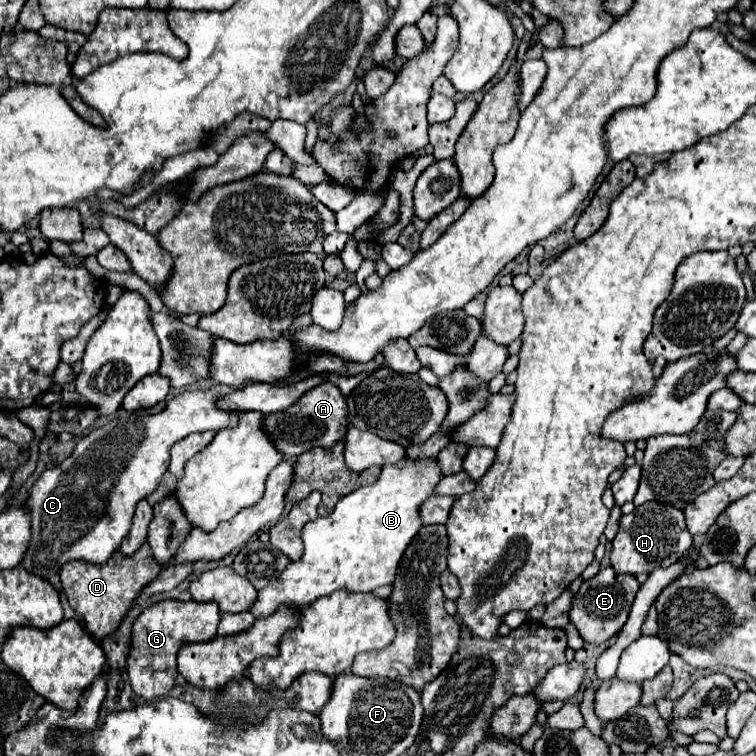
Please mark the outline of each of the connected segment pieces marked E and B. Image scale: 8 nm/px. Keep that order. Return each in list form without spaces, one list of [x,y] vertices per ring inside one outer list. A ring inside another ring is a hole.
[[[612,567],[600,569],[600,573],[588,581],[584,581],[572,601],[570,609],[570,621],[578,629],[584,643],[602,645],[608,643],[612,637],[618,635],[620,627],[628,621],[628,611],[632,609],[632,599],[636,597],[636,591],[640,589],[640,583],[632,575],[620,575]]]
[[[404,457],[396,465],[384,465],[376,483],[352,491],[336,503],[328,517],[318,517],[304,525],[302,559],[292,561],[276,583],[258,591],[258,599],[250,613],[254,617],[266,617],[282,603],[304,609],[308,603],[338,589],[374,591],[376,587],[392,585],[408,543],[412,543],[416,531],[422,527],[420,503],[434,495],[436,483],[440,483],[442,477],[436,459]]]

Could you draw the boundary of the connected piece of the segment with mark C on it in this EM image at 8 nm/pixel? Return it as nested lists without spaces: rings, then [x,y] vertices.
[[[212,385],[198,391],[184,391],[170,399],[168,407],[156,415],[122,413],[104,427],[90,431],[78,441],[70,457],[58,467],[46,469],[32,485],[24,501],[30,513],[32,537],[20,565],[42,579],[60,573],[60,567],[68,561],[104,565],[126,539],[136,503],[154,493],[162,475],[168,471],[170,447],[196,431],[236,427],[240,411],[234,407],[220,409],[216,399],[244,387]]]

